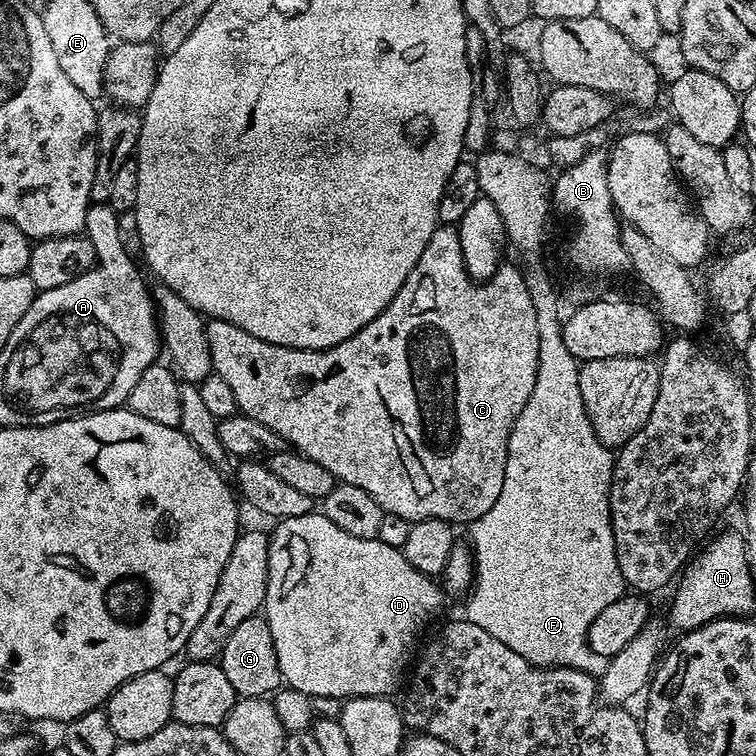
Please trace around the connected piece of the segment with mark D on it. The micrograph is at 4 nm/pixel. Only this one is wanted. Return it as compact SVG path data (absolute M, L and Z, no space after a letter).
M310 511L305 516L299 516L298 518L286 518L279 521L275 525L276 529L271 529L268 538L268 581L266 582L266 598L264 599L264 606L262 609L262 615L264 621L270 626L270 634L274 637L274 654L278 654L278 666L280 667L281 681L287 687L298 690L302 694L313 698L319 698L319 696L329 696L330 699L336 700L335 702L343 702L348 699L349 696L388 696L391 693L391 688L395 686L396 679L404 672L404 663L408 660L408 651L412 648L412 643L416 640L416 635L424 628L424 623L432 616L432 611L440 604L440 596L442 597L442 588L439 583L433 577L422 574L418 570L414 570L414 566L410 566L410 562L406 562L403 551L394 546L386 546L386 542L381 540L367 540L366 538L354 538L354 534L346 534L346 530L338 530L338 526L334 526L334 522L330 522L330 518L326 518L322 514L317 514L315 511Z

